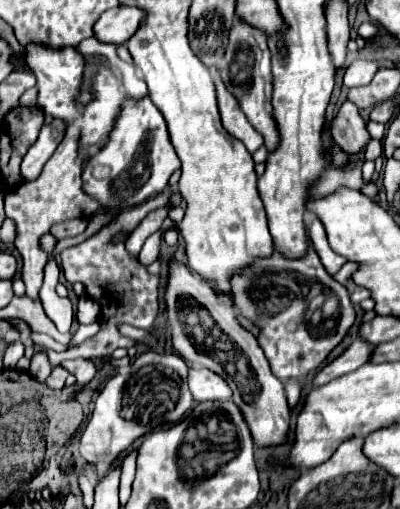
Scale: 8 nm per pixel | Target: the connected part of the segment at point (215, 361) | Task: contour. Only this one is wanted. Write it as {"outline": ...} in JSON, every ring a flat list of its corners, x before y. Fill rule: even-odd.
{"outline":[[172,259,168,263,168,283,164,289,170,341,176,353,188,363,200,363,218,373,234,391,234,403,240,407,250,433,260,447,280,445,290,427,290,407,282,381,272,373,256,337,238,321,232,301,216,293,208,281,192,273,186,263]]}

